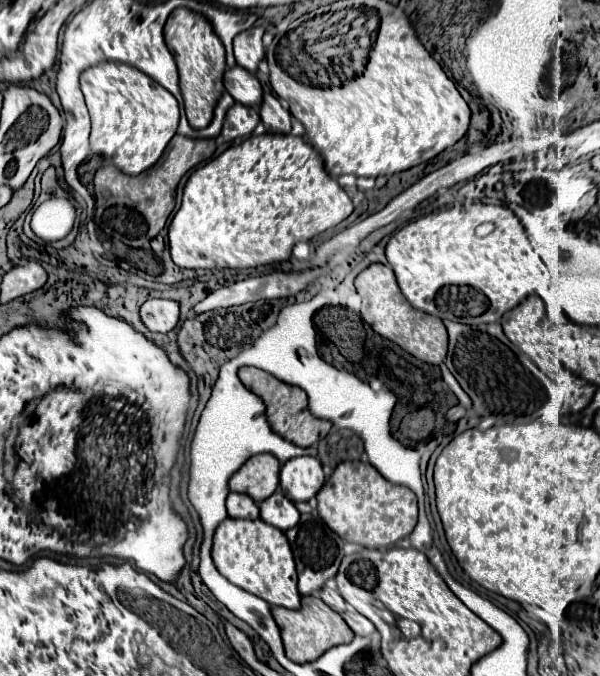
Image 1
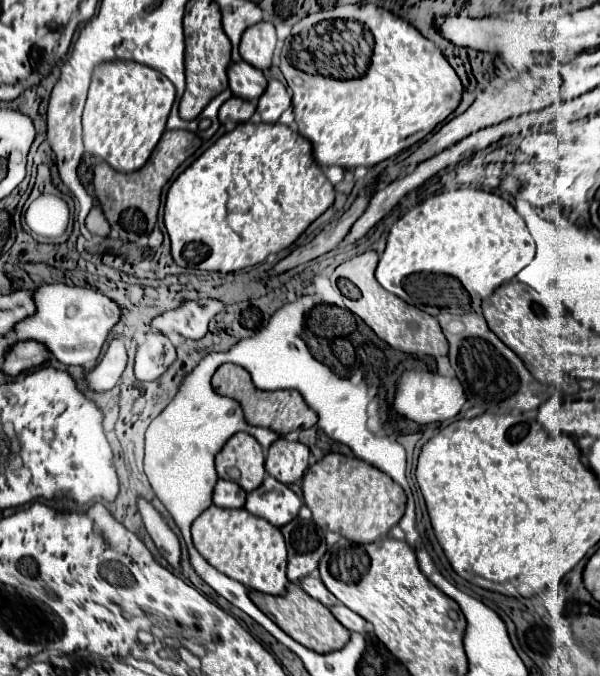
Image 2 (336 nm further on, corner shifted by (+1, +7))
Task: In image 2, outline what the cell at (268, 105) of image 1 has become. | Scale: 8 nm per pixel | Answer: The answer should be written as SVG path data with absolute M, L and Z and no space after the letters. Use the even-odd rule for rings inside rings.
M271 80L263 96L259 98L257 112L261 114L263 122L277 122L279 116L291 106L291 96L287 88L279 80Z

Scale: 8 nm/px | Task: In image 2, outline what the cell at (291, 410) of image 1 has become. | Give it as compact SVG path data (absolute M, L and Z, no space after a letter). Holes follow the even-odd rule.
M223 364L217 368L217 372L213 374L213 390L221 396L229 396L233 400L237 400L245 412L245 420L251 426L263 426L263 428L271 428L273 432L277 432L279 436L285 436L287 432L293 430L305 430L311 428L317 422L317 414L305 404L303 396L297 390L279 390L279 392L259 392L255 390L251 376L247 370L235 366L235 364Z

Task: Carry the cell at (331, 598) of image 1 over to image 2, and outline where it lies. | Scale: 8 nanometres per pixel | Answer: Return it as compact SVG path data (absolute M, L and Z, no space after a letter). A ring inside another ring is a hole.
M305 576L301 582L299 582L299 586L307 592L307 594L311 594L315 600L319 600L321 604L325 604L327 608L329 606L335 606L337 604L337 598L325 588L325 584L319 580L319 578L311 578L311 576Z

